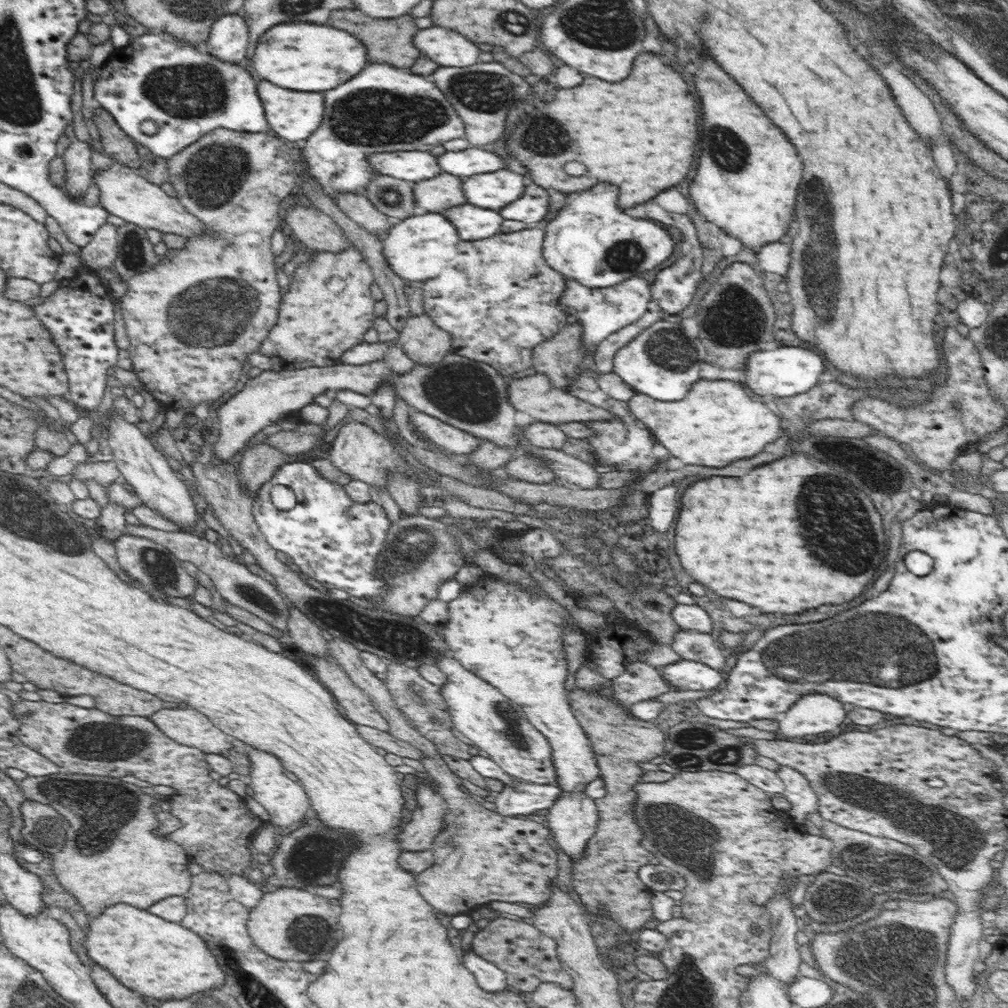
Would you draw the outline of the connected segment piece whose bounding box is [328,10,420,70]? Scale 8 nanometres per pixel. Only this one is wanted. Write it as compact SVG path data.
M334 10L328 24L334 26L334 28L340 28L340 30L350 30L350 34L354 34L356 38L362 38L362 42L368 48L369 63L388 64L389 66L408 70L419 59L420 50L412 44L412 38L418 32L418 28L414 24L414 18L408 16L408 14L400 16L400 18L378 20L378 18L364 16L360 10Z

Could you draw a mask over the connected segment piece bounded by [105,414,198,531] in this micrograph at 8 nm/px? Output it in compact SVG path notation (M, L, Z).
M120 414L110 416L107 431L109 437L105 454L116 463L119 472L135 490L135 494L144 501L144 505L174 521L178 530L184 531L185 528L196 525L196 507L188 488L176 477L176 472L169 466L165 454L155 445L150 435L142 434Z

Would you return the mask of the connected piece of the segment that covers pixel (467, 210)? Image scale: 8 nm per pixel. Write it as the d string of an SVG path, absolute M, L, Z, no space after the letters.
M472 204L454 206L444 212L446 219L454 222L454 227L462 240L482 240L502 232L502 222L505 219L494 210L482 210Z

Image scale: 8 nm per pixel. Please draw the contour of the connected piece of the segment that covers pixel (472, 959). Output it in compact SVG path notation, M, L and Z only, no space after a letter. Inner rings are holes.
M472 948L464 952L463 965L474 975L478 986L486 992L498 992L507 986L505 973L494 963L476 955Z

